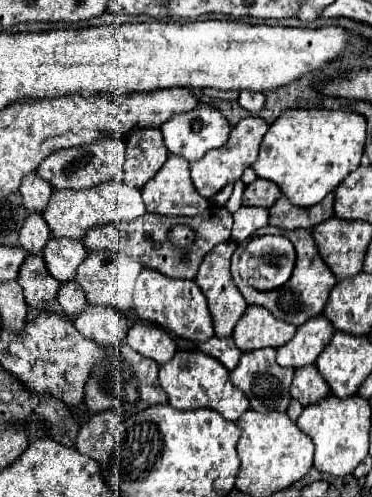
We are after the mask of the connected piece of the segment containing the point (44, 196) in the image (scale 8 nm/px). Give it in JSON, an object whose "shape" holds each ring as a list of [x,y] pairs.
{"shape":[[[35,172],[23,178],[19,192],[23,196],[23,206],[27,208],[27,212],[43,212],[53,194],[49,182],[39,178]]]}

